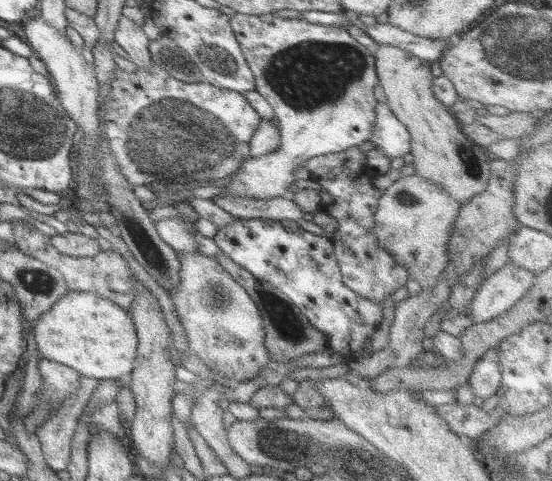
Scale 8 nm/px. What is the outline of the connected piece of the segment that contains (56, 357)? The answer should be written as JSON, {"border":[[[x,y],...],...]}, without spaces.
{"border":[[[69,291],[42,313],[32,327],[37,346],[35,354],[40,358],[70,367],[80,376],[94,380],[115,380],[129,375],[136,358],[135,332],[130,315],[113,302],[100,298],[94,293]]]}

